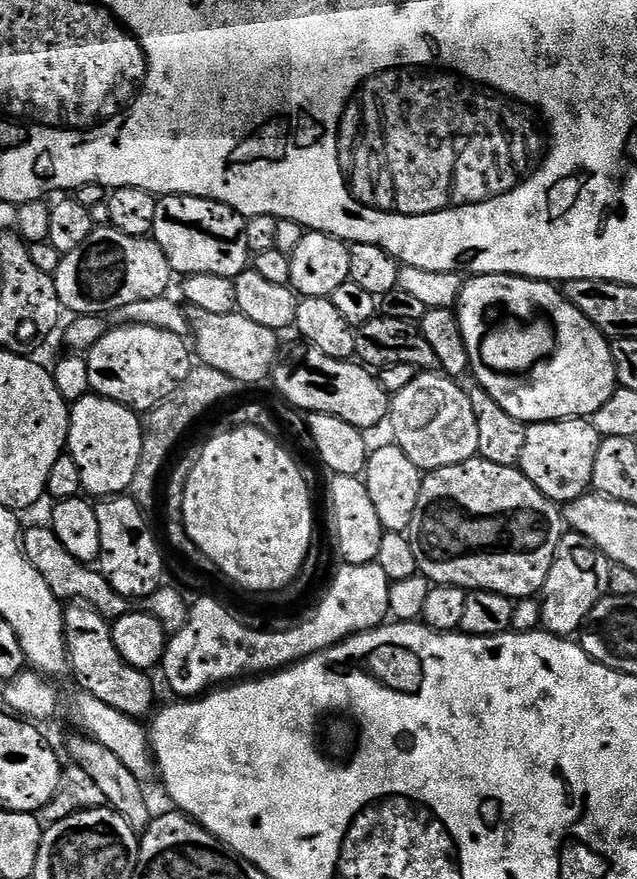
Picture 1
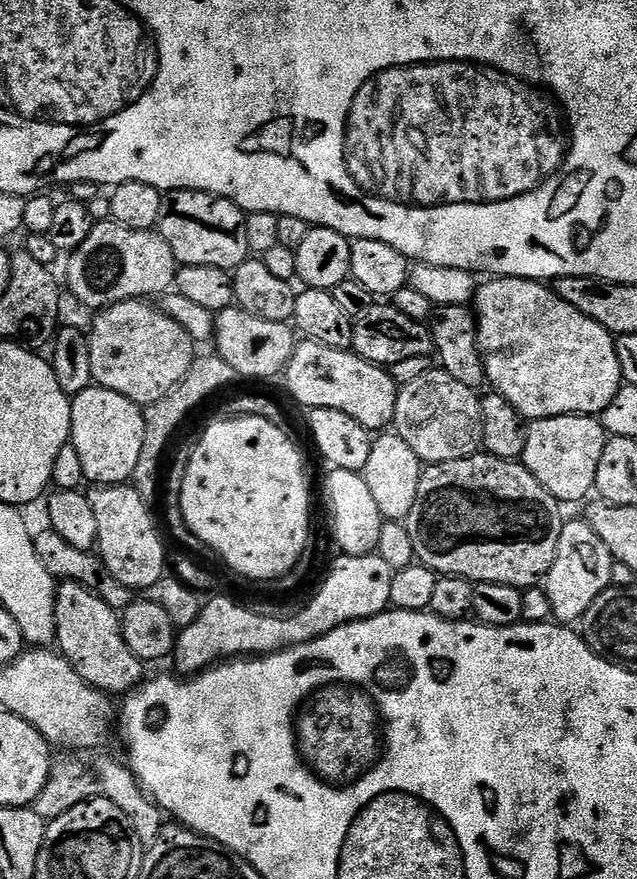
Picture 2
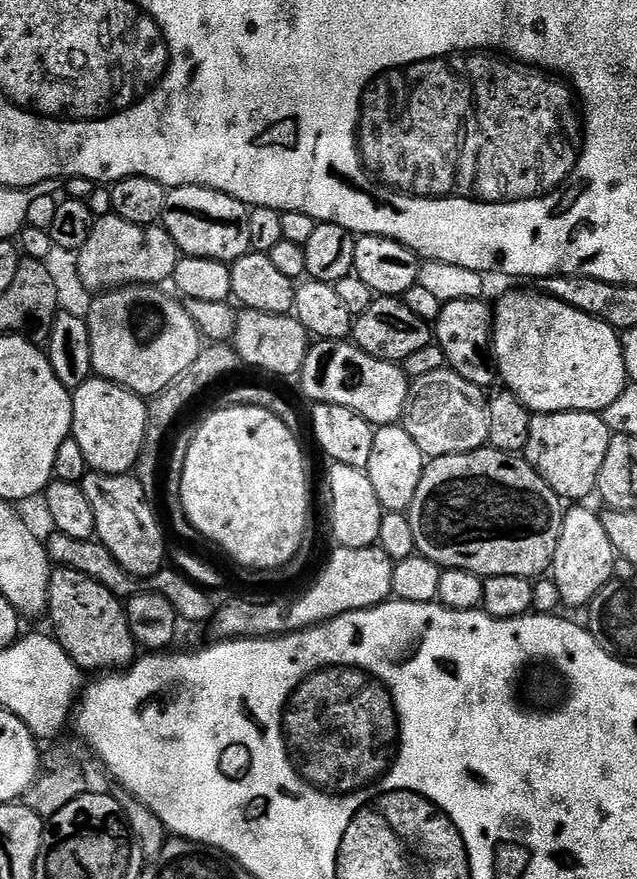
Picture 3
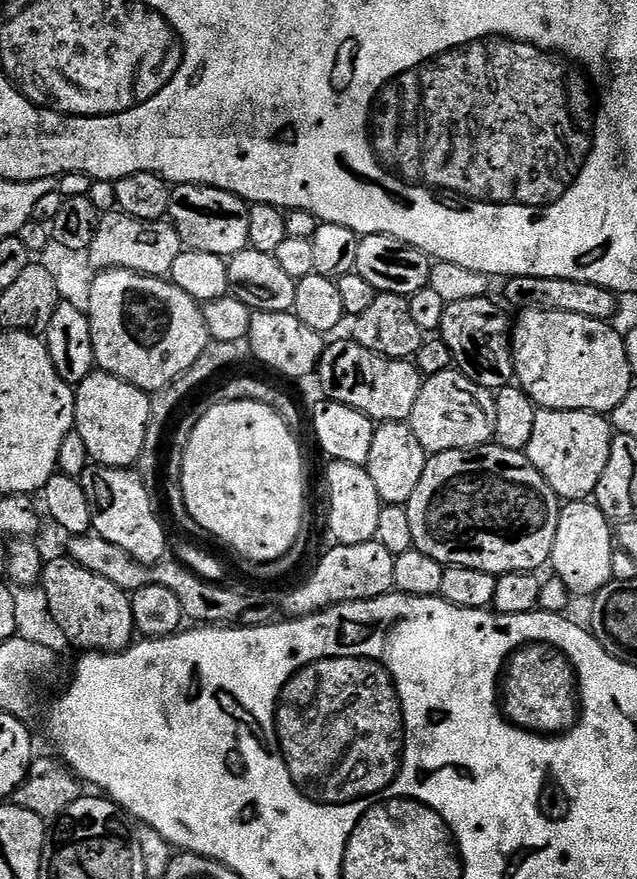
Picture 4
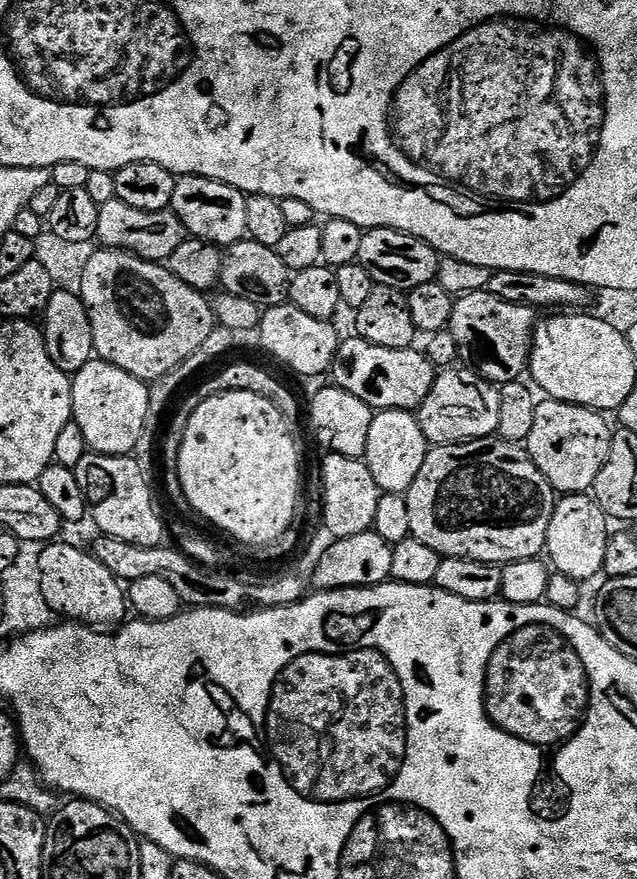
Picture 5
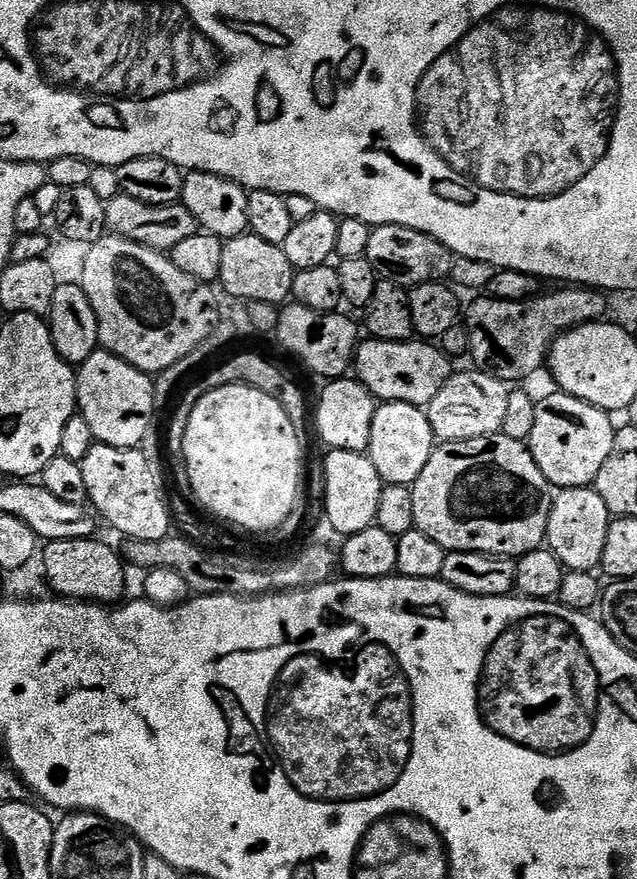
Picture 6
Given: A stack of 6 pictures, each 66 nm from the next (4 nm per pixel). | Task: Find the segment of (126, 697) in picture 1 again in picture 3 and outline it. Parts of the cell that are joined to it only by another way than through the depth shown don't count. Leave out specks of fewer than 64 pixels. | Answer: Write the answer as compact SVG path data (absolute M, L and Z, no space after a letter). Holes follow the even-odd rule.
M62 567L53 571L46 616L52 619L51 635L85 673L112 674L128 668L137 659L138 645L128 625L125 601L86 574Z

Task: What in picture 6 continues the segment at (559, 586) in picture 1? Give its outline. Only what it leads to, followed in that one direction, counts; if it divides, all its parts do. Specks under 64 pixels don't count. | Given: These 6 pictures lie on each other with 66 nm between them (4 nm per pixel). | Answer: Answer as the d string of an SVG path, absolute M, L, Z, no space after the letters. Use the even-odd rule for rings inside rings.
M595 487L557 491L550 510L546 547L563 562L569 572L590 572L599 569L602 550L606 550L609 523L610 513L606 510L606 502L602 502Z

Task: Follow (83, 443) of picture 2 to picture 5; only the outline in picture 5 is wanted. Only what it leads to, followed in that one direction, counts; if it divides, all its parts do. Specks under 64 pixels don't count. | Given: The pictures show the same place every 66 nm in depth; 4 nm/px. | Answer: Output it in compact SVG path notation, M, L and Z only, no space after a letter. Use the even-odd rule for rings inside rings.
M94 358L71 377L72 419L82 429L89 449L107 456L131 456L144 433L150 410L149 385L118 370L110 362Z

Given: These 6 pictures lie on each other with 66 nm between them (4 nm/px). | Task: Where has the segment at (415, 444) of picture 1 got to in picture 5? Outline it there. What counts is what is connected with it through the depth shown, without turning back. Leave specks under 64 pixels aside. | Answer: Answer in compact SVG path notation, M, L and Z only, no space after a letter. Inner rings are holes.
M467 366L445 368L439 373L430 390L426 394L426 402L418 409L418 419L422 426L422 434L426 434L429 445L464 444L467 440L487 440L498 433L498 406L500 405L500 390L497 385L483 380L477 372Z

